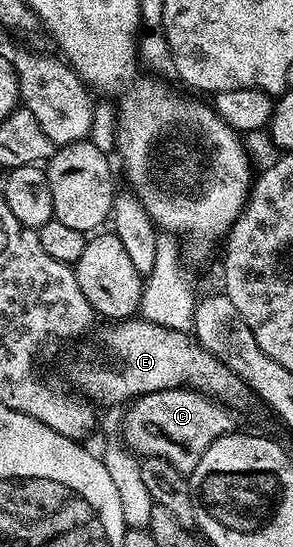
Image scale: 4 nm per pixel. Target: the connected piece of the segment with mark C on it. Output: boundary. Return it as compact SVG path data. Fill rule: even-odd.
M173 387L140 395L126 409L120 439L138 457L160 457L176 465L176 469L189 473L200 465L200 457L204 457L212 441L235 430L229 409L225 402L191 387Z

